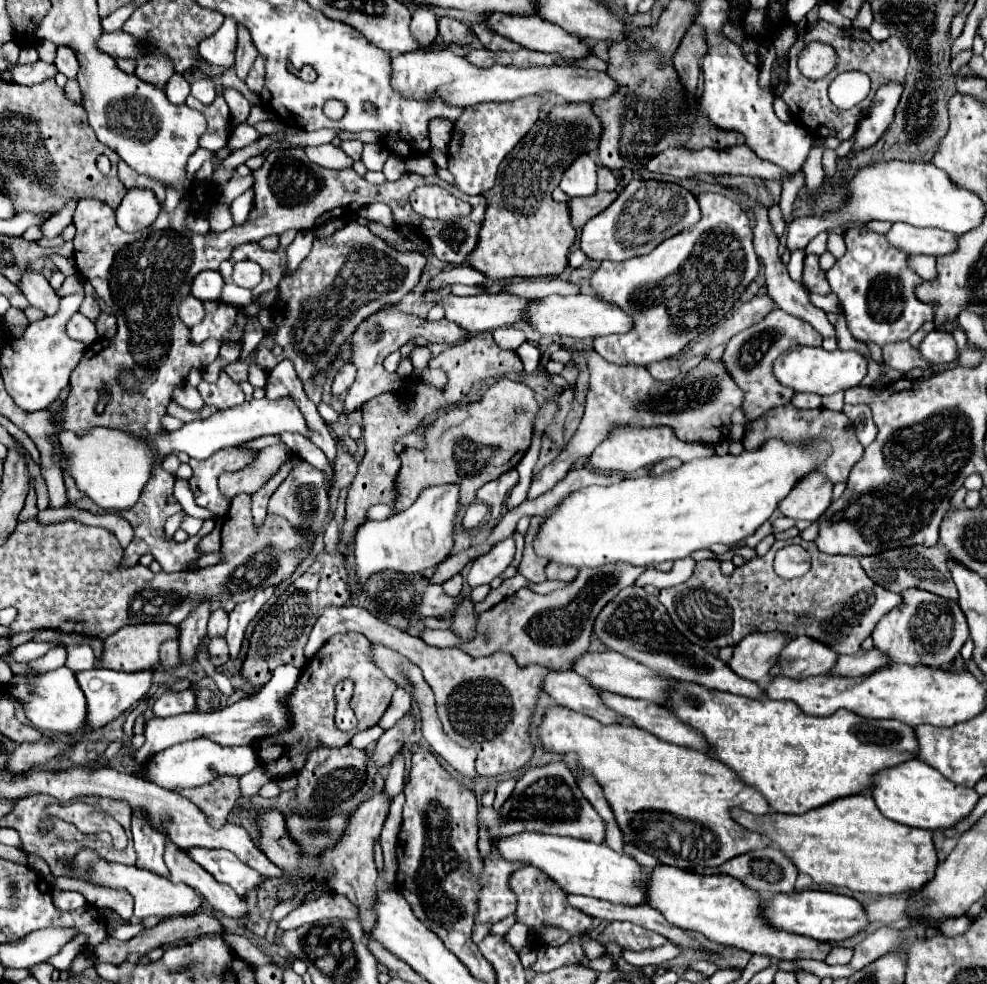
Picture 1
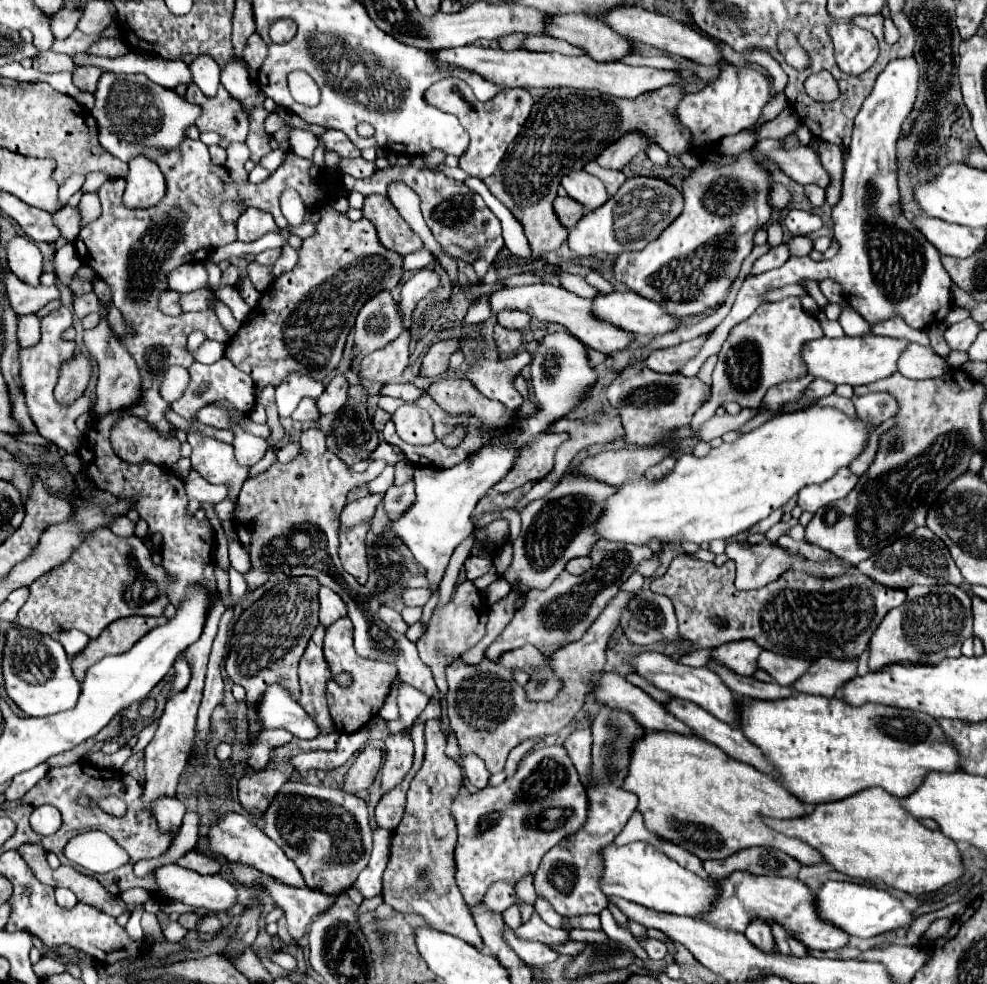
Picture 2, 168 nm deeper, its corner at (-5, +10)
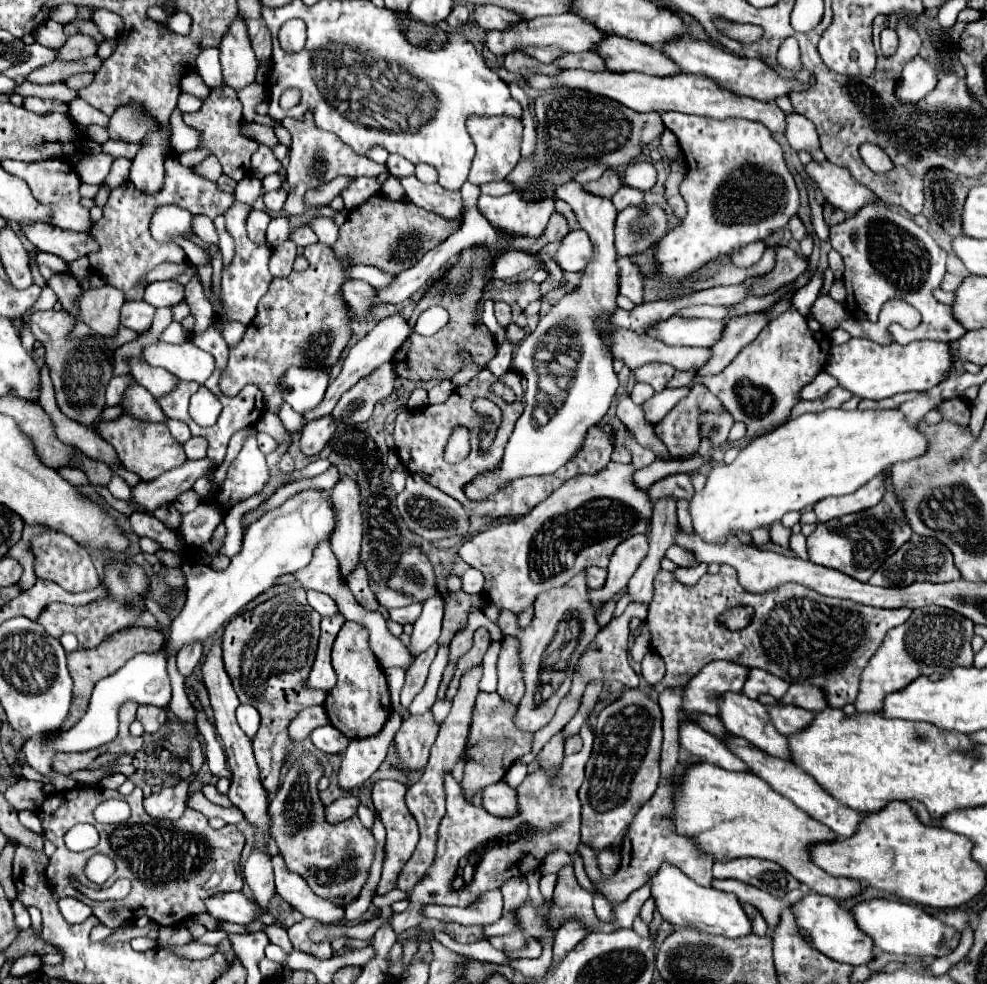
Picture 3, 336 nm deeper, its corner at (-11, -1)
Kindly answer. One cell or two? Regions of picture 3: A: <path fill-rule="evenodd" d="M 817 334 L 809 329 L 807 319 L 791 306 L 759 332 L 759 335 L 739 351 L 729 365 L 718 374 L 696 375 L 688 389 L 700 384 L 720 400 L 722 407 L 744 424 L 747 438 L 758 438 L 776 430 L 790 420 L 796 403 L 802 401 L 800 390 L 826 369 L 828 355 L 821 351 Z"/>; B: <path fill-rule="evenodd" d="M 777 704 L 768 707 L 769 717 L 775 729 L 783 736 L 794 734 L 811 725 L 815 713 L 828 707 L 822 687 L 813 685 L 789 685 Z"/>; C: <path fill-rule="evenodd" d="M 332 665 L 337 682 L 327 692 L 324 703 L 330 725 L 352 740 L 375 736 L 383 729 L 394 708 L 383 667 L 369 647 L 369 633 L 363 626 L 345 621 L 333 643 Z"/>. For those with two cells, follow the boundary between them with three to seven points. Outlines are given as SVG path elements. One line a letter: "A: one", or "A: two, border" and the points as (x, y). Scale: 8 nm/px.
A: one
B: two, border (778, 703), (802, 706), (815, 712)
C: one

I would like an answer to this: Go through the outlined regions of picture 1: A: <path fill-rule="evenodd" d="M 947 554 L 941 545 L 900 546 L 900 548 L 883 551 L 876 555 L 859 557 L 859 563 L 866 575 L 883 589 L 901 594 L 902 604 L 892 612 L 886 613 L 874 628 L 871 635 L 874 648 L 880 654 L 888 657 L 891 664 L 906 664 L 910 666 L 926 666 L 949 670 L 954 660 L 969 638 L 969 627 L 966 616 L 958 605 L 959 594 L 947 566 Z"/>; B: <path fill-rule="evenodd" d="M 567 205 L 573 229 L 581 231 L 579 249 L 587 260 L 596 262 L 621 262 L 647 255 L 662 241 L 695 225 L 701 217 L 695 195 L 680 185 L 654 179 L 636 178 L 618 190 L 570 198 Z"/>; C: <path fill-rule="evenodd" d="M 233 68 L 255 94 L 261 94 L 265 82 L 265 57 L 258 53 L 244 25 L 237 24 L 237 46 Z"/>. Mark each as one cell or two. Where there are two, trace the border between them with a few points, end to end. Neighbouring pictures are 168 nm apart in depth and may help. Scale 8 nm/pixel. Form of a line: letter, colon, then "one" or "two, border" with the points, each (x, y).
A: two, border (900, 593), (906, 588), (916, 587), (940, 596), (952, 598), (956, 601)
B: two, border (618, 190), (612, 202), (598, 214), (592, 216), (580, 230)
C: two, border (258, 53), (248, 69), (245, 80)

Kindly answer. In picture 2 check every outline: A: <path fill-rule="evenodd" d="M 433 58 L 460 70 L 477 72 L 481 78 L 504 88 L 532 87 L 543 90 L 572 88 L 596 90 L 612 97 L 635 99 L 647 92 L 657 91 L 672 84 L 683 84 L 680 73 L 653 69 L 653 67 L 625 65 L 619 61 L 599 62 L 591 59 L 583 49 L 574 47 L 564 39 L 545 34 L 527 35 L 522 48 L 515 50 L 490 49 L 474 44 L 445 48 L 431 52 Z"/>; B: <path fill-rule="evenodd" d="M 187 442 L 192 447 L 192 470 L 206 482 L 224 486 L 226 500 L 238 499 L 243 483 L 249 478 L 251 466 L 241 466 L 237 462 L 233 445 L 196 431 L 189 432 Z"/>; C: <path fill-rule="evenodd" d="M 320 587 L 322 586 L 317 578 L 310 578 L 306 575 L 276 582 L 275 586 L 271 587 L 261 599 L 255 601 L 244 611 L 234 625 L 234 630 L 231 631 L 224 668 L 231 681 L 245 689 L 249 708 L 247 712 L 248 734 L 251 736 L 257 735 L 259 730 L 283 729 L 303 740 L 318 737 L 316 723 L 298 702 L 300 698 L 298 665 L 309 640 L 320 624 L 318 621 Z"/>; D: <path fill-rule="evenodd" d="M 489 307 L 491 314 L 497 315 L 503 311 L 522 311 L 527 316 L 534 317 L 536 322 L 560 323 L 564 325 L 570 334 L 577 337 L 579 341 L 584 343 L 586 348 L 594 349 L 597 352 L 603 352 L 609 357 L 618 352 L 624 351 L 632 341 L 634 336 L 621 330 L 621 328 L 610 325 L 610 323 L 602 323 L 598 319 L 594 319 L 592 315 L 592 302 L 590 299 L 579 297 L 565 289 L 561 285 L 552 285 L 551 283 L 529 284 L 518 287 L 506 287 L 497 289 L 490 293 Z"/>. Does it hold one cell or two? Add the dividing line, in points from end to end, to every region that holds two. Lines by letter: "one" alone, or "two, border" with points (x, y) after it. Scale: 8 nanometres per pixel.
A: two, border (522, 48), (534, 51), (555, 51), (562, 54), (584, 54)
B: one
C: two, border (297, 700), (286, 686), (274, 682), (253, 705), (253, 716), (260, 729)
D: one

